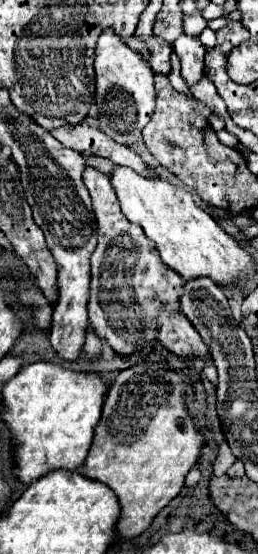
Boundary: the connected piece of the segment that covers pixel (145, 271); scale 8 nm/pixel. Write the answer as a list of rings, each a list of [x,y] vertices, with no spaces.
[[[94,167],[84,169],[84,185],[90,191],[92,197],[92,209],[96,215],[96,225],[98,225],[98,245],[96,251],[90,257],[92,265],[92,283],[90,283],[90,301],[88,301],[88,321],[90,327],[98,333],[102,341],[106,341],[116,353],[120,355],[130,355],[146,345],[156,345],[156,315],[162,309],[168,311],[180,311],[178,307],[178,297],[180,297],[180,287],[184,285],[184,279],[176,275],[176,271],[168,271],[164,263],[160,263],[160,257],[156,251],[152,251],[152,243],[144,239],[144,231],[140,227],[128,223],[120,211],[120,203],[116,199],[116,191],[112,191],[112,185],[108,183],[108,175],[96,171]]]

